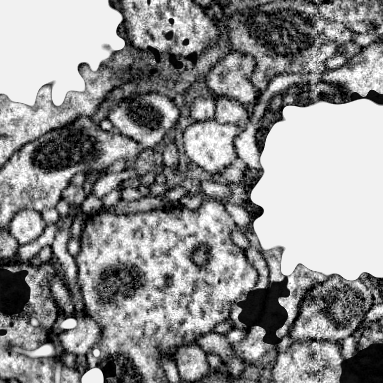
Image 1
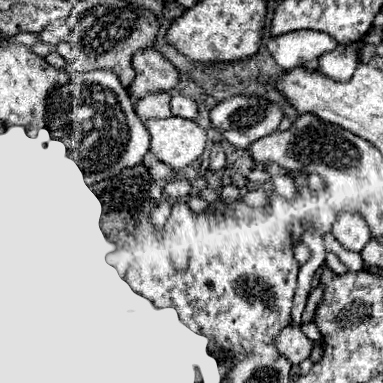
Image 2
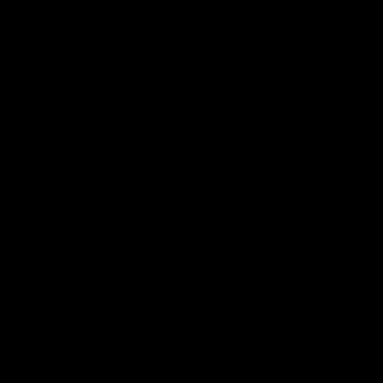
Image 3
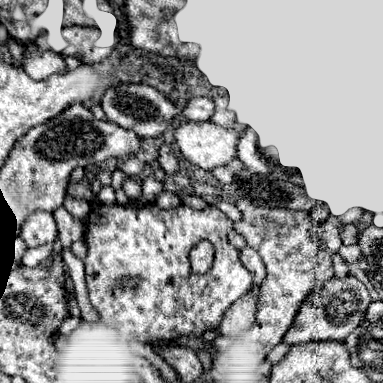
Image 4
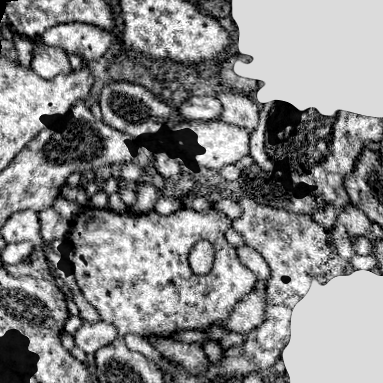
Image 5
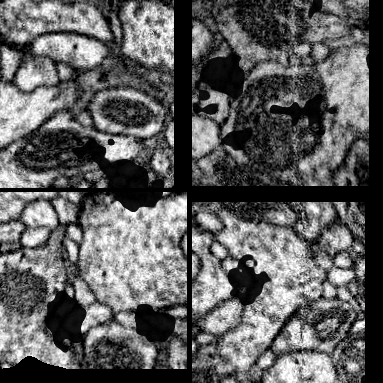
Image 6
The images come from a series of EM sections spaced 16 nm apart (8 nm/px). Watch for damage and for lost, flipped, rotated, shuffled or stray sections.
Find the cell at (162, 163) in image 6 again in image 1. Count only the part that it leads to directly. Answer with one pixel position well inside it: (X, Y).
(171, 153)

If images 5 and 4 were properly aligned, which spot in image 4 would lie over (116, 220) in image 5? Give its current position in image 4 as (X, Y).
(121, 214)

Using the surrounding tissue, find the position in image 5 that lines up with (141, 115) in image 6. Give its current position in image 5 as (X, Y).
(138, 112)

